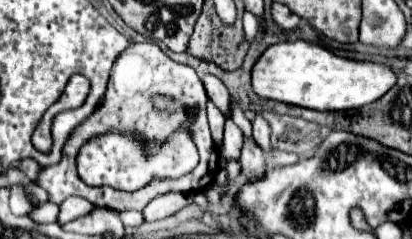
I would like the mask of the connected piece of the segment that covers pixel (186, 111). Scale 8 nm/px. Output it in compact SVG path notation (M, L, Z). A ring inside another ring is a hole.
M132 43L116 59L110 78L108 91L104 95L104 103L70 137L70 141L64 147L62 161L56 167L42 169L42 173L38 177L38 185L42 185L50 193L50 201L60 205L66 197L78 195L98 207L110 207L114 211L116 209L118 211L142 211L154 197L158 197L162 193L170 193L170 191L194 193L194 191L204 191L208 185L212 185L214 175L218 171L220 155L210 137L210 129L208 129L208 121L206 121L208 95L206 95L206 89L204 89L200 77L196 75L196 71L188 65L180 65L180 63L174 63L172 59L168 59L160 51L160 47L154 43ZM134 67L138 67L136 73L134 71L126 73L126 69L134 69ZM182 127L188 127L188 131L192 133L192 139L198 147L198 153L200 153L200 163L190 173L190 177L182 177L172 183L148 185L148 193L144 193L144 195L118 193L116 189L110 189L108 186L90 187L78 177L76 155L78 155L80 147L86 145L94 137L100 137L100 135L112 133L112 131L128 131L130 135L138 135L142 141L164 141L166 135L172 135L174 131L178 131Z

